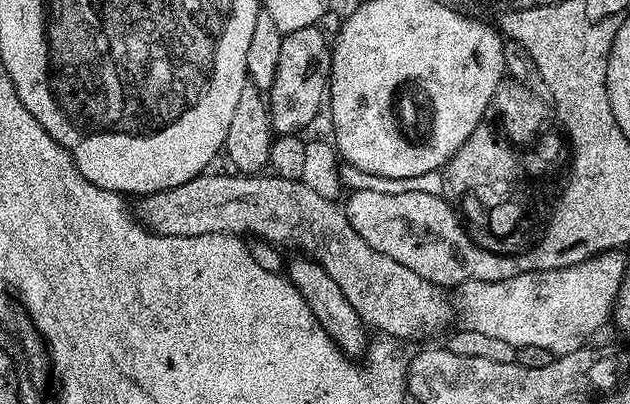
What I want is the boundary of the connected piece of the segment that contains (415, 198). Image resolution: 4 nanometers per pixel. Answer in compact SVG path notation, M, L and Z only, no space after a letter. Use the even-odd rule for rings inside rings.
M357 190L354 200L344 204L348 222L380 254L394 256L400 266L408 266L412 274L420 274L428 282L447 290L467 280L498 282L498 274L506 274L502 259L472 247L468 234L460 227L455 205L436 194L379 194L377 190Z

